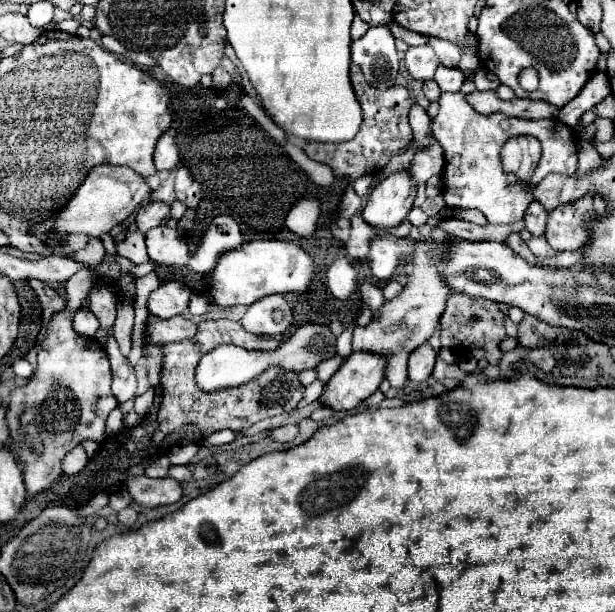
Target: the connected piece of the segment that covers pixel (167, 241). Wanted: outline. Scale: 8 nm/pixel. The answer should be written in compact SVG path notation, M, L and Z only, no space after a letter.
M169 226L151 228L147 234L147 252L153 262L165 266L187 266L191 260L189 246L177 230Z

